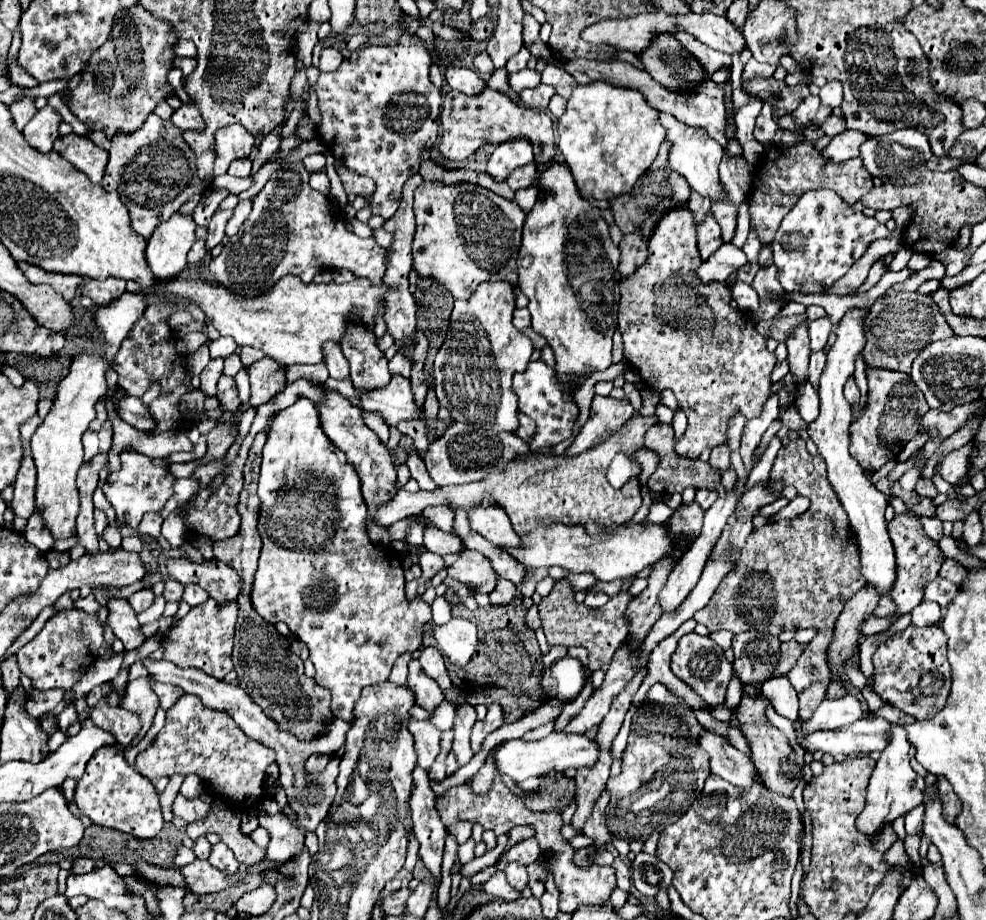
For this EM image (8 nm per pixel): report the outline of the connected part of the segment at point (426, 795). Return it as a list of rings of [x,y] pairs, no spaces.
[[[419,766],[413,770],[413,834],[419,842],[419,856],[435,878],[441,878],[441,856],[445,844],[445,826],[435,808],[435,792],[431,790],[427,772]]]

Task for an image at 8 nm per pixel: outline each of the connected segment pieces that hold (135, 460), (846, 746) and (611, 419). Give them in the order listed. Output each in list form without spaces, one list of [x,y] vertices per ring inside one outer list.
[[[129,446],[129,450],[123,450],[119,458],[121,458],[121,468],[115,470],[115,472],[111,472],[109,478],[103,484],[105,498],[111,502],[115,514],[117,514],[117,520],[123,526],[127,526],[129,530],[133,530],[133,534],[139,536],[141,540],[145,540],[147,544],[157,542],[149,534],[139,534],[137,532],[137,526],[139,526],[141,518],[147,512],[161,512],[163,506],[165,506],[165,502],[173,496],[175,476],[169,472],[171,462],[167,458],[149,458],[149,456],[137,452],[131,446]]]
[[[801,718],[793,722],[797,746],[805,752],[813,754],[821,750],[823,754],[859,754],[859,752],[881,752],[889,738],[889,722],[883,718],[863,718],[849,726],[837,730],[817,730],[813,734],[805,734],[801,730]]]
[[[595,396],[591,404],[591,416],[587,424],[581,428],[573,444],[565,450],[565,454],[583,454],[601,442],[601,438],[609,438],[607,430],[619,430],[633,414],[633,406],[623,400],[615,400],[611,396]]]

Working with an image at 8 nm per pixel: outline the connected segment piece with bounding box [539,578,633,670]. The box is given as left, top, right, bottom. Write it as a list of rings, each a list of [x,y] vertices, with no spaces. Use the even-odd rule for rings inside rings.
[[[567,578],[555,582],[549,596],[545,596],[539,604],[541,628],[545,628],[547,642],[551,646],[585,646],[589,652],[589,670],[599,670],[609,666],[615,650],[627,640],[629,620],[625,618],[627,604],[633,600],[629,590],[619,592],[601,608],[587,608],[585,604],[575,602],[575,590]]]

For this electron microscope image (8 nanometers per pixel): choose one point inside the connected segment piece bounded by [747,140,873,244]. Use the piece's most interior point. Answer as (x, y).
(783, 174)

